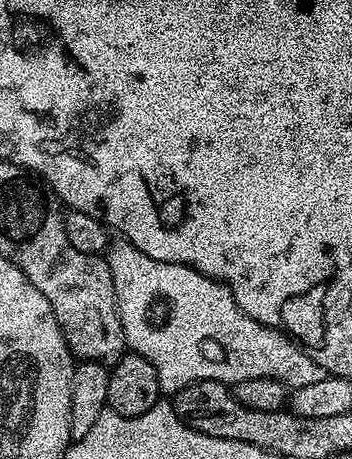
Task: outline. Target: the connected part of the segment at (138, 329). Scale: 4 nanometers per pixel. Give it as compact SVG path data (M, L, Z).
M115 239L105 250L107 265L113 275L113 287L119 304L119 318L123 324L126 348L153 363L164 394L174 395L195 381L234 383L245 379L277 379L291 389L321 383L323 368L313 363L303 346L288 337L282 329L274 329L254 321L235 301L230 289L221 282L198 273L190 265L158 261L126 239Z

